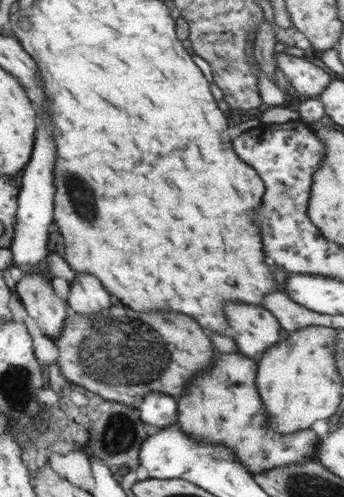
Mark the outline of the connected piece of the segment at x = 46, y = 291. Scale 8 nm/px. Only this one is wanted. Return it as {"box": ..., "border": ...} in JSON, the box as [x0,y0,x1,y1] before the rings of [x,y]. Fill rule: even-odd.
{"box":[16,274,67,340],"border":[[[40,274],[24,275],[16,284],[16,307],[20,315],[35,319],[39,330],[54,340],[61,334],[67,316],[67,303],[63,301],[52,282]]]}

